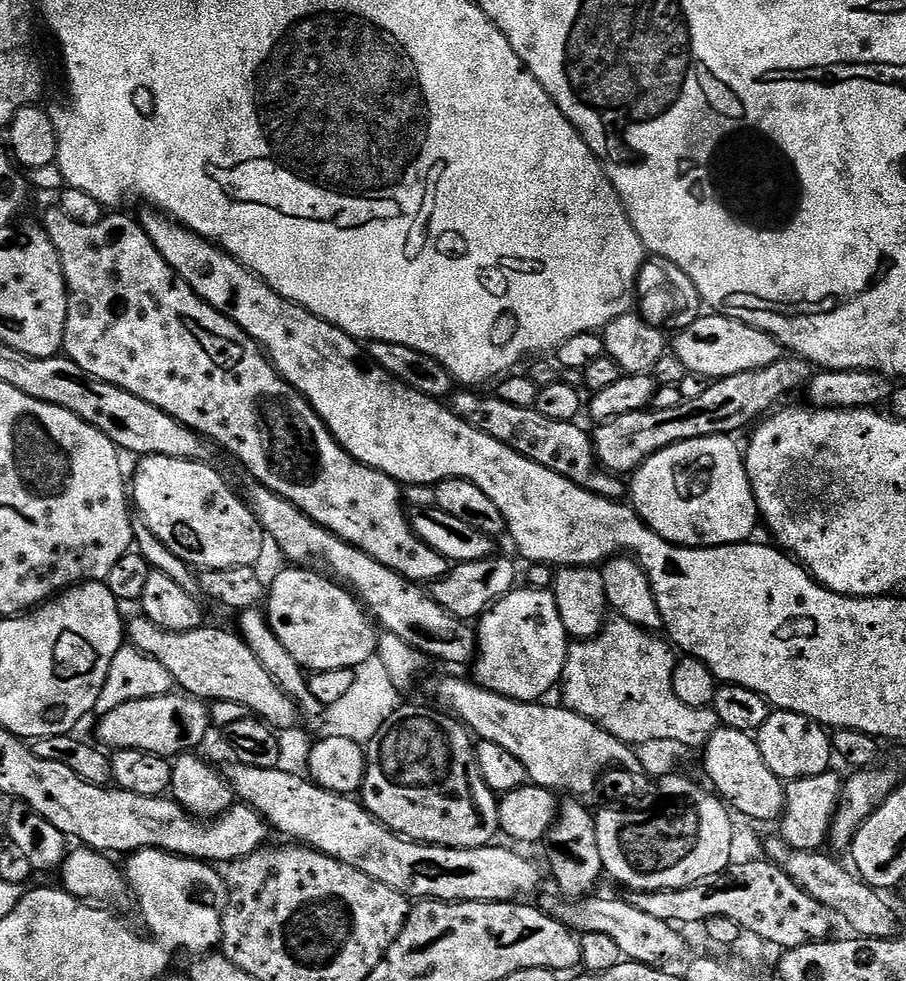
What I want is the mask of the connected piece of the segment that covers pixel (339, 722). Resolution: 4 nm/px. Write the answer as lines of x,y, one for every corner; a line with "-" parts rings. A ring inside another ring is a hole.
372,657
362,663
355,670
354,686
350,692
341,699
325,707
320,720
321,736
332,738
345,738
367,745
385,724
388,713
396,711
400,706
398,696
400,690
393,686
390,676
380,659

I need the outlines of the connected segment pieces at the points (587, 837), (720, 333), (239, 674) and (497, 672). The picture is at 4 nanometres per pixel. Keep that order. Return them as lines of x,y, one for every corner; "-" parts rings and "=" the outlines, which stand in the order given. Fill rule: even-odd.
568,798
559,805
556,821
548,831
548,864
552,867
552,876
556,879
555,891
563,899
577,901
591,896
597,891
596,883
600,876
605,875
602,853
598,851
598,830
593,809
588,809
587,803
576,798
=
701,314
685,332
675,333
674,351
678,358
682,360
682,366
694,376
703,378
711,382
721,380
734,374
746,374
746,370
758,370
766,366
774,366
786,354
786,350
770,334
758,330
754,326
746,326
746,322
731,320
729,316
719,314
=
136,614
126,624
126,640
142,654
162,662
170,670
177,689
197,700
238,702
246,706
253,717
269,724
273,730
292,728
296,724
296,703
262,670
262,662
244,645
235,631
201,626
189,632
168,632
159,628
150,618
=
520,586
507,592
493,608
489,608
475,625
476,664
475,683
480,687
502,694
523,704
534,704
545,699
548,691
555,689
564,673
570,637
566,626
562,626
562,614
558,614
558,602
551,591
543,588

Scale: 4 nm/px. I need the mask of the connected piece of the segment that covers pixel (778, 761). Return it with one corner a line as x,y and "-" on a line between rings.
769,711
766,722
755,733
754,739
762,754
762,762
766,762
766,766
770,766
772,773
780,777
781,781
817,776
833,767
834,753
829,733
823,724
802,714

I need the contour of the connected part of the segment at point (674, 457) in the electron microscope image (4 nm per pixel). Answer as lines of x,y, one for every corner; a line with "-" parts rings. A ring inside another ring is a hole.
732,436
694,438
651,456
636,469
631,477
632,484
630,480
630,504
636,509
636,515
663,540
682,548
721,548
751,541
755,537
752,535
756,532
756,524
761,523
760,511
744,465
744,452
734,441

